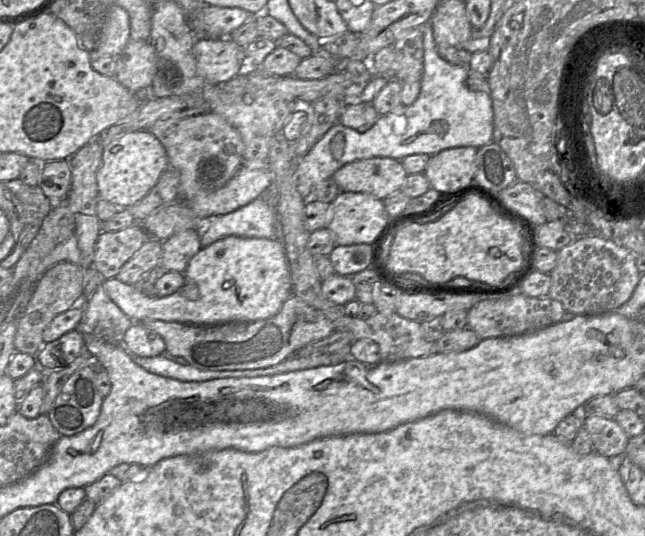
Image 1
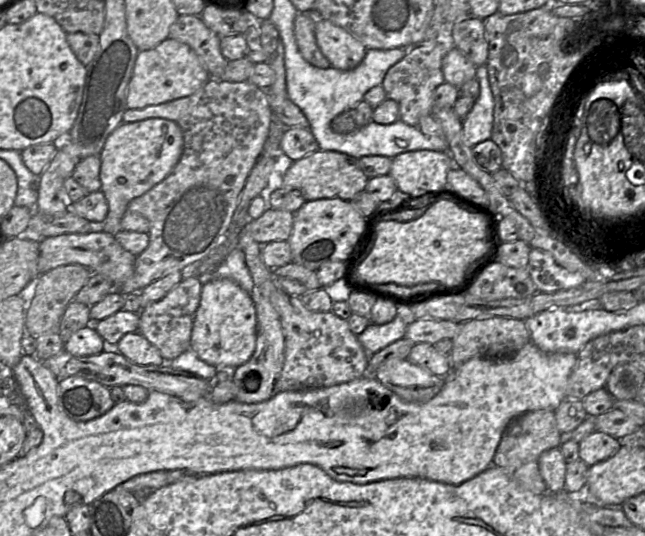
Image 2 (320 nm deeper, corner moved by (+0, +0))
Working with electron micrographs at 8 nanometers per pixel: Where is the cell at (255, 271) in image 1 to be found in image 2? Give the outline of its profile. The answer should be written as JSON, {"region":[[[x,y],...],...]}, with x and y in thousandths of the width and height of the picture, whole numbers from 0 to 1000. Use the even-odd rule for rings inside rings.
{"region":[[[358,521],[315,526],[301,590],[295,649],[316,675],[340,688],[364,688],[386,672],[397,647],[397,575],[389,550]]]}

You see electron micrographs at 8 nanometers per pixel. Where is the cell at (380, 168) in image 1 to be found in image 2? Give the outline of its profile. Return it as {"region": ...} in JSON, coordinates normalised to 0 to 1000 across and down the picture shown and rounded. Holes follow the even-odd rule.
{"region":[[[491,282],[453,304],[440,304],[437,310],[437,345],[462,353],[474,375],[502,369],[526,369],[543,375],[553,360],[564,356],[572,332],[557,310],[553,295],[521,282]]]}

